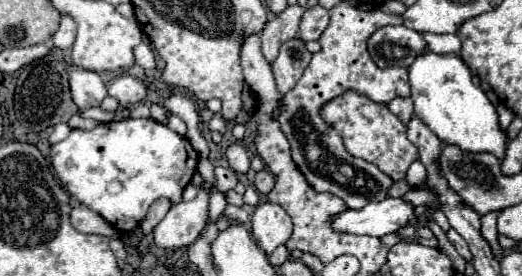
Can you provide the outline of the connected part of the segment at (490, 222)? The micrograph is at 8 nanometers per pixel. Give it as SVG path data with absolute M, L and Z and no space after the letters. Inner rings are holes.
M491 212L491 214L485 214L483 218L481 218L481 232L483 232L483 236L489 240L489 244L491 244L491 248L493 248L493 254L497 256L497 260L501 260L503 258L503 248L499 246L499 242L497 242L497 216L499 216L499 212Z

